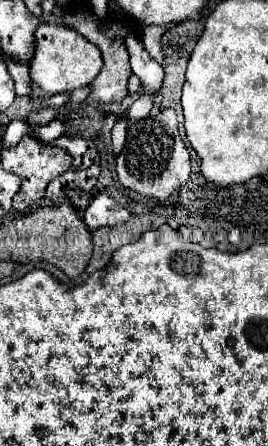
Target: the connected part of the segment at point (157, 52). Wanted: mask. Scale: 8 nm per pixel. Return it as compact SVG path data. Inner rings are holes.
M145 26L142 28L140 35L144 48L159 64L164 62L164 53L160 45L160 39L164 32L165 29L160 26Z

